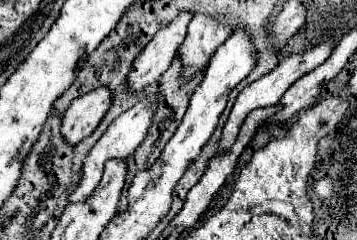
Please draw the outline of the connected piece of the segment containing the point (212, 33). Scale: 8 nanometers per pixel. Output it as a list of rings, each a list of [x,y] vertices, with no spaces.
[[[194,16],[188,24],[186,40],[178,48],[178,56],[182,60],[182,80],[192,80],[198,72],[202,72],[216,48],[224,44],[230,34],[230,28],[214,24],[210,16]]]

